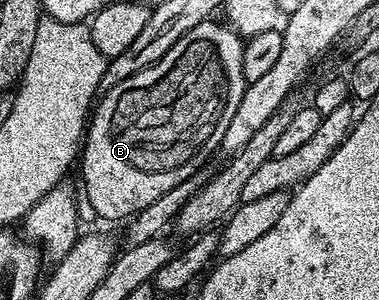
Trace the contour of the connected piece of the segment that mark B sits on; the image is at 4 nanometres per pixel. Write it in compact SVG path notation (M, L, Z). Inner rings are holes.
M209 18L198 26L194 26L194 30L182 34L182 38L178 38L178 42L174 42L174 46L170 46L170 50L166 50L166 54L162 54L162 58L158 62L154 62L146 70L126 78L126 82L118 82L118 86L114 86L109 92L105 92L99 97L86 124L86 139L82 144L82 161L79 163L78 169L80 168L81 174L84 175L83 195L90 202L90 206L94 206L96 215L101 221L104 219L124 222L137 216L139 212L146 210L146 206L150 206L150 202L162 198L162 194L166 194L166 190L174 190L174 186L178 186L178 182L186 182L186 178L190 178L199 168L203 168L209 163L207 160L212 155L217 155L222 138L226 134L226 126L230 126L230 118L234 118L234 110L238 110L238 102L242 102L246 81L242 70L244 40L239 34L233 32L227 23L215 24L214 21L215 19Z

